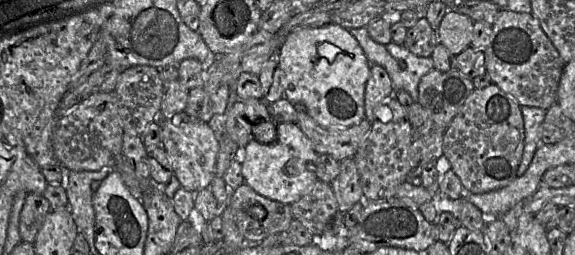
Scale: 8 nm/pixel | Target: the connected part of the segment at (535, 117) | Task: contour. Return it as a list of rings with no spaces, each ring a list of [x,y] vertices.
[[[521,106],[524,121],[524,149],[516,176],[522,176],[528,169],[535,151],[540,145],[539,128],[544,120],[544,109],[531,106]]]

